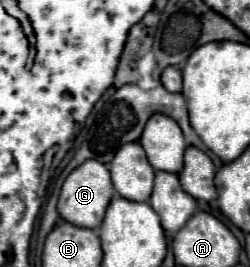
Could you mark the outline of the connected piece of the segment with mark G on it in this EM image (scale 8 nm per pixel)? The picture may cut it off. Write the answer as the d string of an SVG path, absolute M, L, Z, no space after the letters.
M88 159L86 163L76 167L66 177L62 191L60 191L60 199L58 199L58 213L64 221L68 221L76 227L96 229L96 227L100 227L100 223L104 219L104 211L106 211L112 195L114 195L114 187L110 181L110 171L100 161Z

